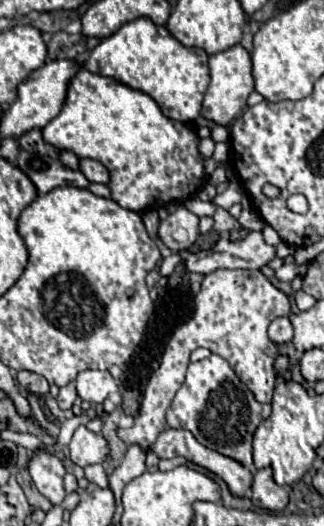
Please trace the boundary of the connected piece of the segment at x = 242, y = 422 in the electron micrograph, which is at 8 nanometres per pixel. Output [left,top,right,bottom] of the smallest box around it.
[166,354,270,468]

